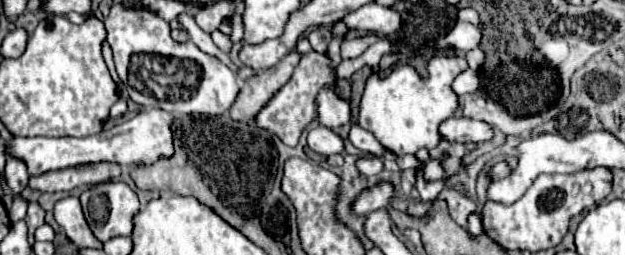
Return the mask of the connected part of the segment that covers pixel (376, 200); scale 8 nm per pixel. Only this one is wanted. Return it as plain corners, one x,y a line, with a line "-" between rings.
380,182
376,184
372,190
364,190
358,200
354,202
354,212
356,214
370,214
374,210
386,208
388,200
392,200
394,196
394,188
388,182

